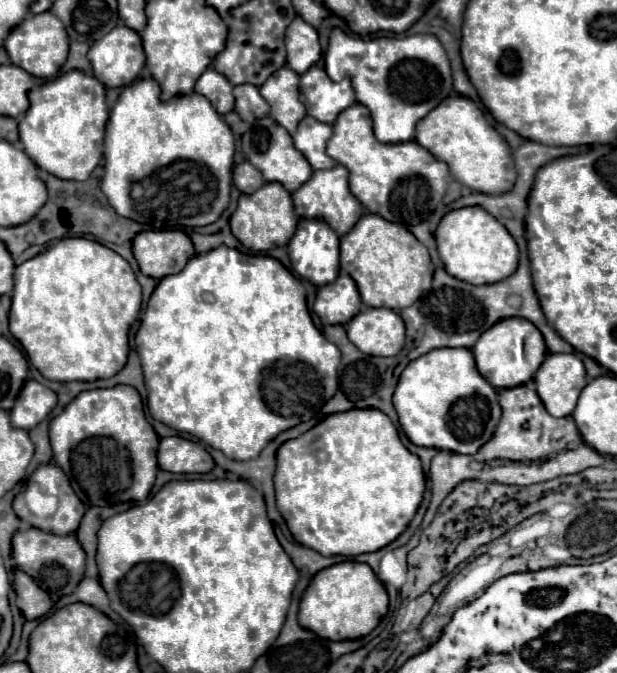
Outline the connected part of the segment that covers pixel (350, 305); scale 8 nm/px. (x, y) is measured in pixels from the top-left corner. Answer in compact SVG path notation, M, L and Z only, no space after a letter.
M339 274L335 282L321 286L313 304L313 310L323 324L347 324L359 308L361 296L357 284L347 274Z

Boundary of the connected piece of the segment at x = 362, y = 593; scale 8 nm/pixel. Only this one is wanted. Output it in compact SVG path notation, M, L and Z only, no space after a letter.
M339 562L317 572L303 592L299 604L299 624L325 640L353 640L367 636L387 614L387 590L367 564Z

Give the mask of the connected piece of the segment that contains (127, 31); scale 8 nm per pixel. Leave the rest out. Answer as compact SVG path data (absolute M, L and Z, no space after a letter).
M117 26L107 36L99 38L87 58L93 66L93 76L107 88L129 86L145 64L141 38L127 26Z

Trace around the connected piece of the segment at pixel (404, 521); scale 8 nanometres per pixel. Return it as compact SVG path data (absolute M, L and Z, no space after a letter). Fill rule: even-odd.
M353 408L331 414L309 432L281 444L277 450L277 472L273 480L277 510L285 518L293 538L323 556L357 556L387 546L407 528L425 492L421 460L403 446L393 422L375 408ZM321 450L327 456L325 460L317 458L317 452Z

